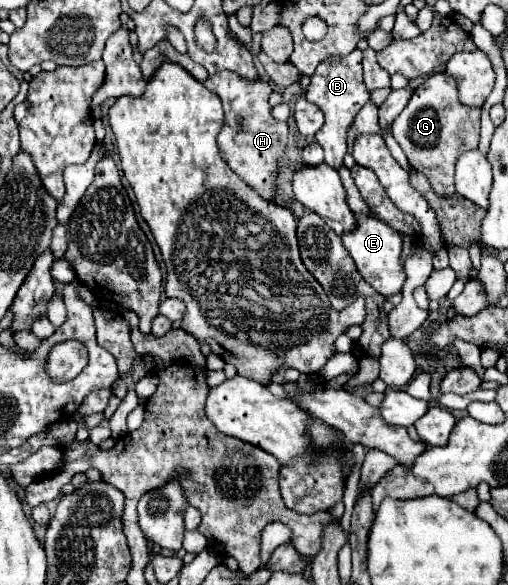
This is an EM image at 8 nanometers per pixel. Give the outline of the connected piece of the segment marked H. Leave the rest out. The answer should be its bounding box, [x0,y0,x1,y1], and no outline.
[204,72,288,200]

